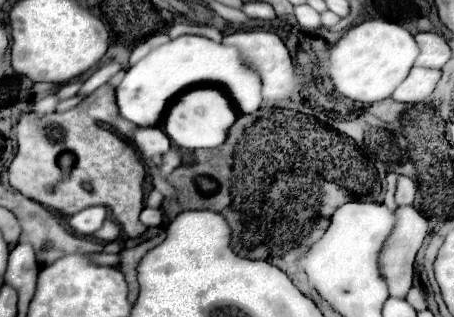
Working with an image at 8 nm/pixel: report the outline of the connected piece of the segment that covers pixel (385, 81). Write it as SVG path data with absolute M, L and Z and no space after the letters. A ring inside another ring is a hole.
M374 18L350 28L336 44L330 46L328 74L334 88L342 96L364 104L374 104L392 96L392 92L414 66L416 56L418 44L404 26L384 18Z

